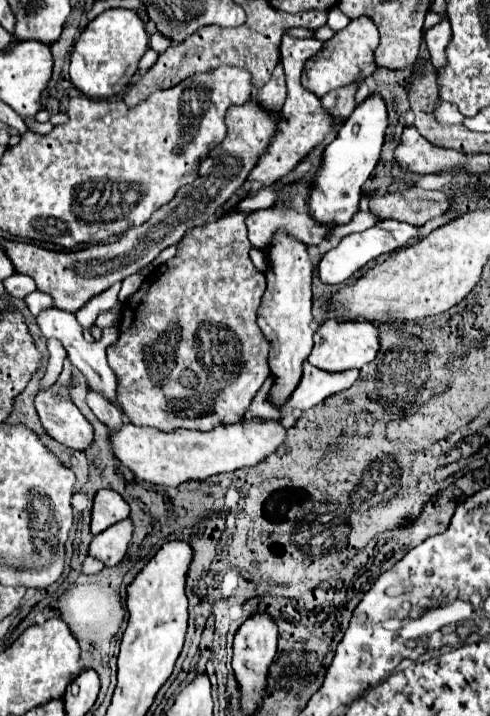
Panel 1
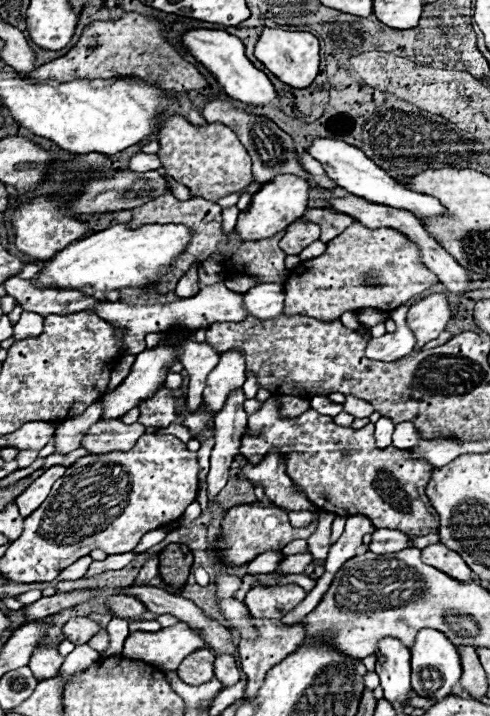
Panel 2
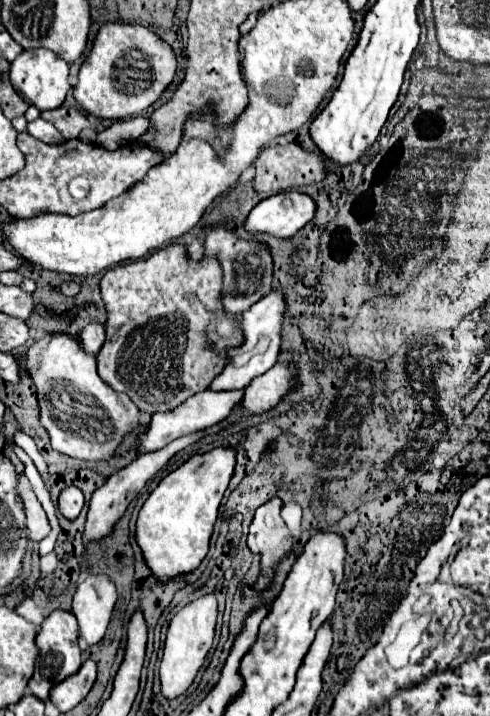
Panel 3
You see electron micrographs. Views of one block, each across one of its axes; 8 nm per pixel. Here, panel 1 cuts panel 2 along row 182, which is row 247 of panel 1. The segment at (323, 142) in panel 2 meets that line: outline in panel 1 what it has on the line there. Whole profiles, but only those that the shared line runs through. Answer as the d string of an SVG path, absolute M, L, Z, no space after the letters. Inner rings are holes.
M382 220L382 222L378 222L376 226L372 226L372 228L364 230L364 232L344 236L336 248L332 248L330 252L324 254L324 258L322 258L320 266L318 266L318 276L320 276L320 280L324 284L342 284L358 268L366 266L370 260L376 260L378 256L390 254L390 252L394 252L398 248L404 248L404 246L408 246L410 242L414 242L418 238L420 238L418 226L412 226L412 224L406 224L406 222L398 222L398 220Z

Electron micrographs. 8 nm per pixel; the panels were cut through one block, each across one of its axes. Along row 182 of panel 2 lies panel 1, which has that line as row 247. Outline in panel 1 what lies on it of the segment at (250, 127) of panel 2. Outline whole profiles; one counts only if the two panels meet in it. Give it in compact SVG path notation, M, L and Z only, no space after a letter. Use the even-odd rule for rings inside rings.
M268 208L268 210L256 210L246 218L248 226L248 240L258 250L266 250L274 230L282 228L290 232L294 238L304 242L306 246L316 246L324 238L328 238L330 230L334 226L318 226L314 218L306 212L296 212L290 208Z

